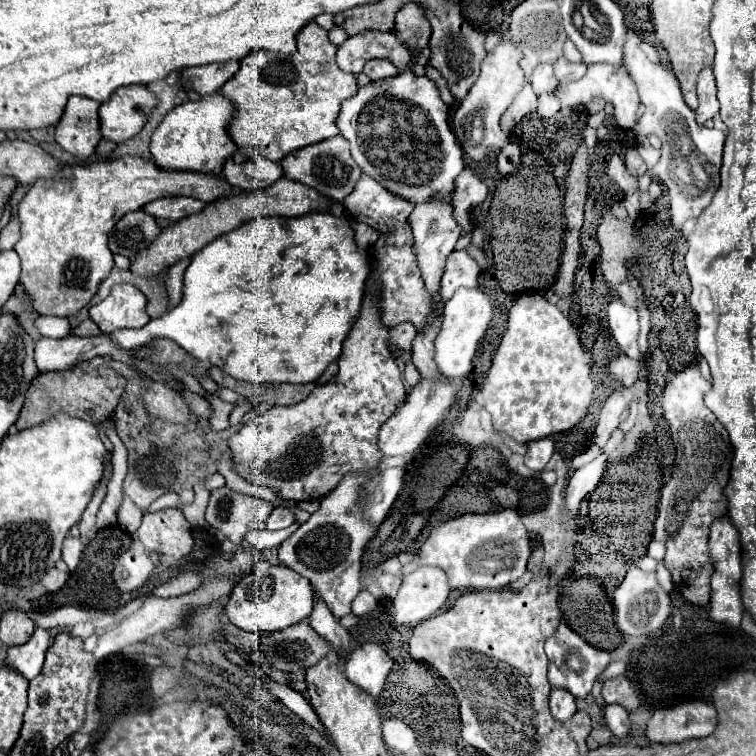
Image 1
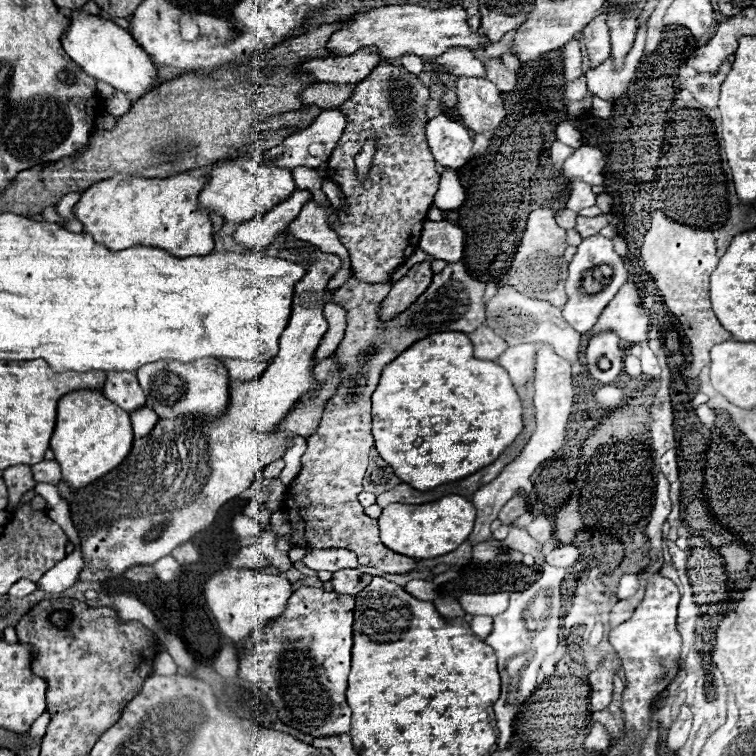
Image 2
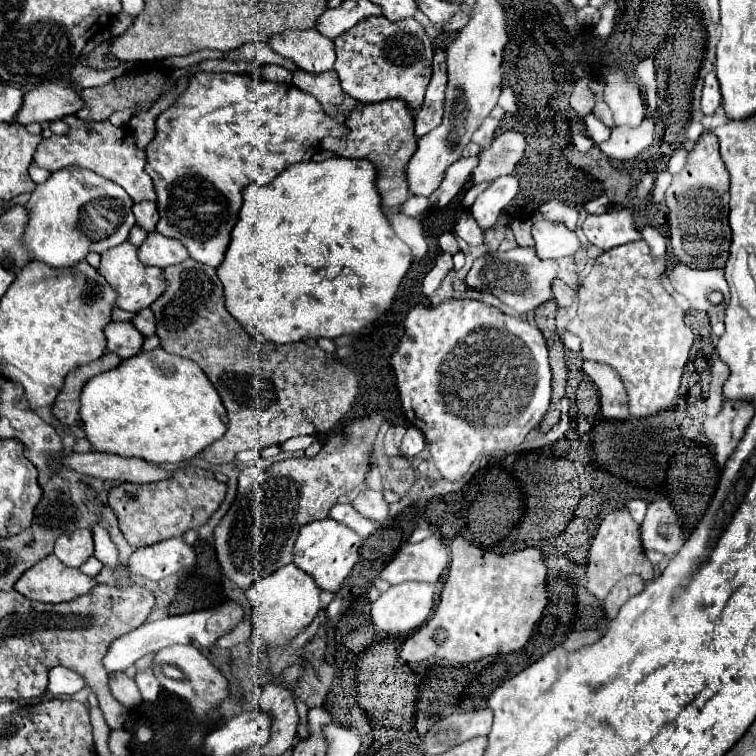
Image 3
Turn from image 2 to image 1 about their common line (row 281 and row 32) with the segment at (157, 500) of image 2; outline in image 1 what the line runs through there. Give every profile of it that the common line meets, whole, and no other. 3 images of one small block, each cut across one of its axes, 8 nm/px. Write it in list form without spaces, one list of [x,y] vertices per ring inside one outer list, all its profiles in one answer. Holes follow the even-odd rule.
[[[310,22],[298,34],[298,48],[294,54],[286,56],[258,50],[240,60],[240,70],[222,86],[222,92],[236,104],[236,116],[230,124],[230,136],[236,142],[242,158],[264,156],[272,162],[280,162],[290,152],[340,134],[336,118],[342,106],[342,98],[352,98],[358,92],[358,84],[354,74],[346,74],[338,68],[336,50],[338,46],[330,42],[328,32],[316,22]]]

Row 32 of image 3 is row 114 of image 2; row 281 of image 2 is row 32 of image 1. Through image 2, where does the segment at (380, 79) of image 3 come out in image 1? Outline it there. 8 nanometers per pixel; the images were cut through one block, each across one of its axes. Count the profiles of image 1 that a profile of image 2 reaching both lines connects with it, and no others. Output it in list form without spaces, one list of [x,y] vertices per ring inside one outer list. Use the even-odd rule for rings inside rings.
[[[364,30],[356,36],[350,36],[336,52],[336,64],[344,72],[360,74],[364,64],[374,58],[386,58],[398,70],[408,70],[412,64],[410,52],[398,42],[392,32],[382,30]]]

